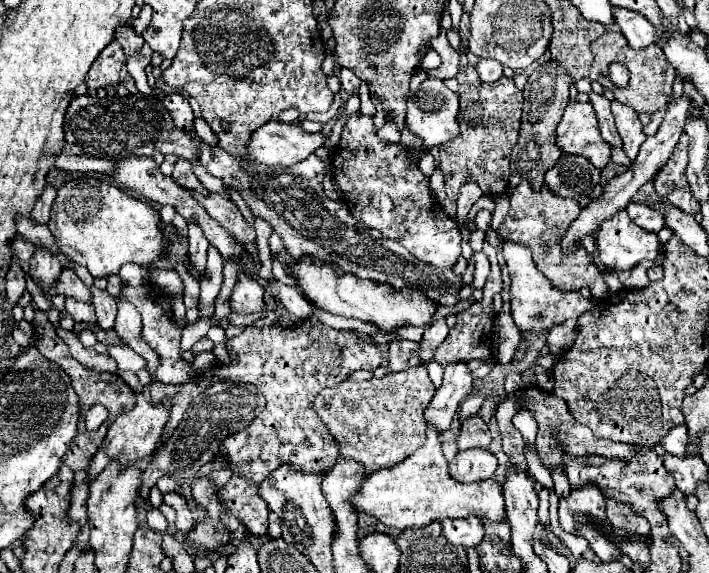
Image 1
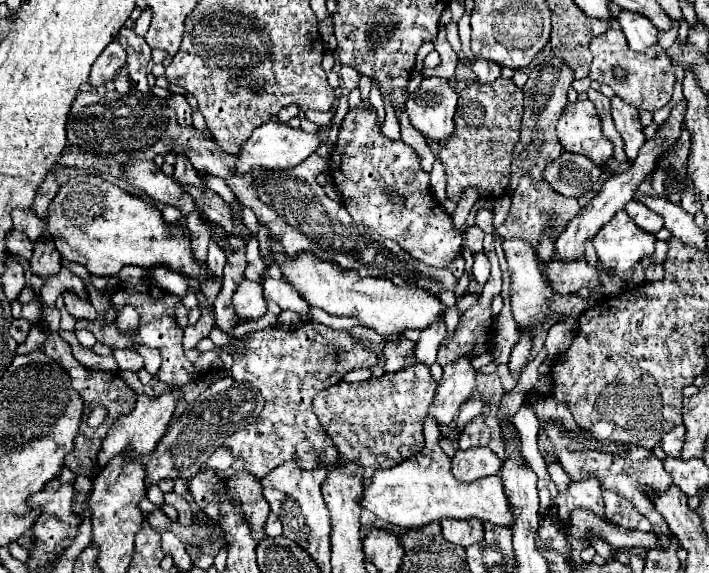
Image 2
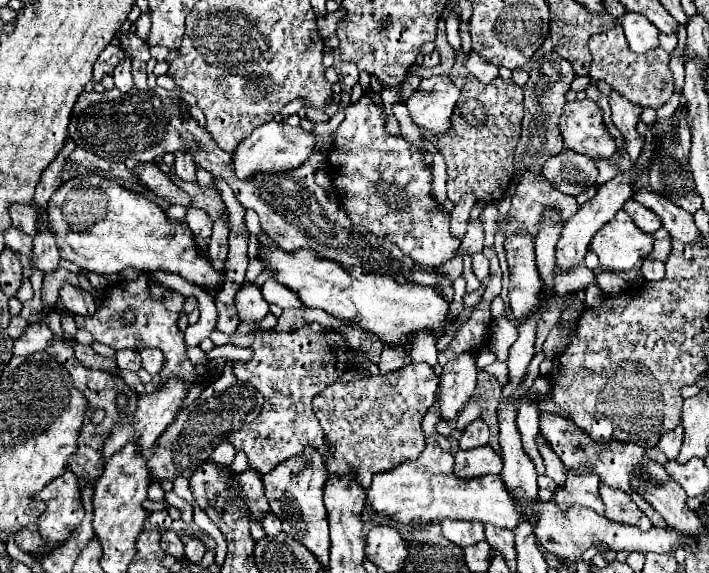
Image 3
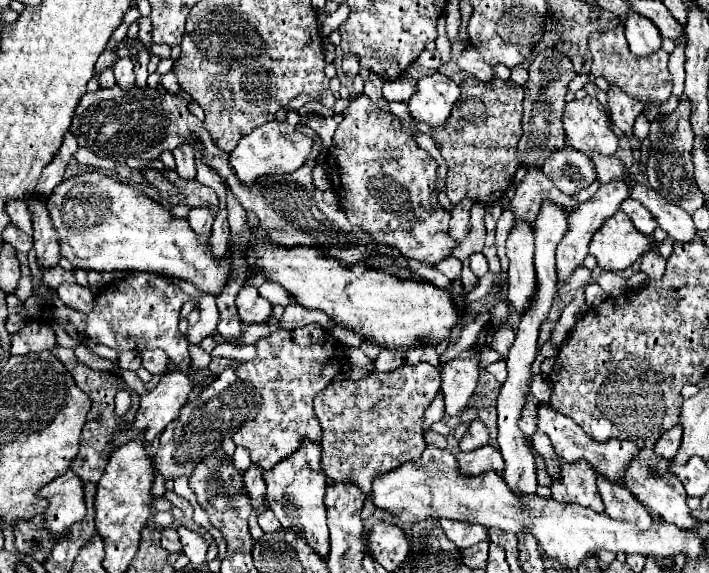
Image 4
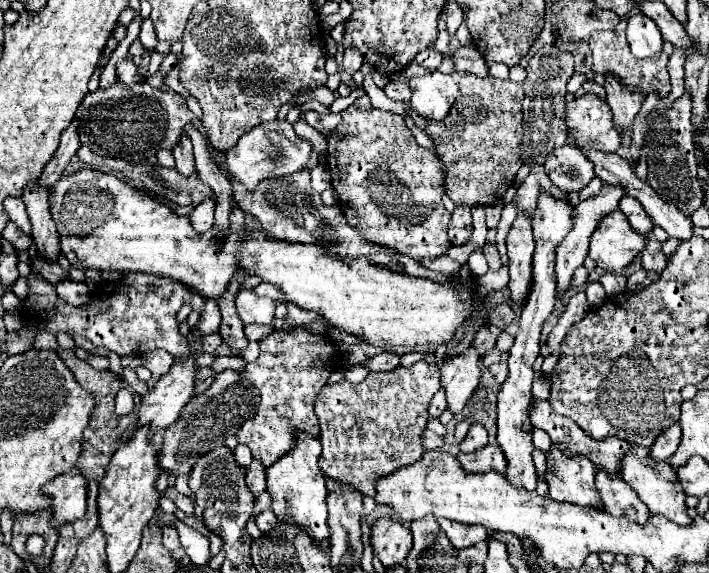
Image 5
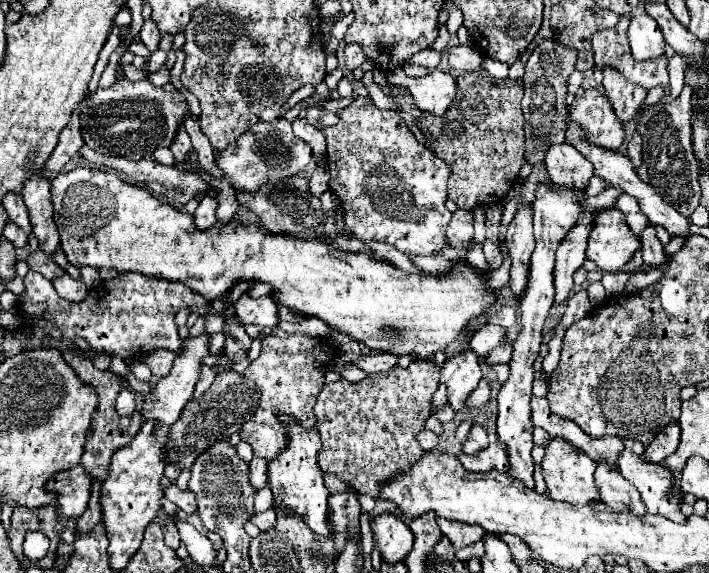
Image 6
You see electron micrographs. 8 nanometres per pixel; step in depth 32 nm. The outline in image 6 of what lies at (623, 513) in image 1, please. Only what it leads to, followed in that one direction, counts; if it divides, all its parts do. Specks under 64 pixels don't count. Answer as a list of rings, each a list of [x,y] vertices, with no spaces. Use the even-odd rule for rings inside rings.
[[[604,462],[596,466],[596,488],[600,492],[602,502],[610,508],[610,512],[622,512],[624,506],[628,506],[630,514],[644,516],[648,510],[644,508],[644,502],[640,500],[640,494],[624,476],[620,476],[618,468],[608,468]]]

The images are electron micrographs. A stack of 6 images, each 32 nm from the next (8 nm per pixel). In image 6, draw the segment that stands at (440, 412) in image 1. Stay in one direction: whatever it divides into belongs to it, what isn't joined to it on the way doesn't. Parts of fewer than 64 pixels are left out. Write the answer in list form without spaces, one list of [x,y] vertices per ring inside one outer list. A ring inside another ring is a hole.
[[[472,350],[460,352],[442,364],[440,382],[444,382],[444,386],[448,388],[448,404],[454,412],[460,412],[464,408],[466,398],[478,386],[480,378],[480,362],[476,352]]]

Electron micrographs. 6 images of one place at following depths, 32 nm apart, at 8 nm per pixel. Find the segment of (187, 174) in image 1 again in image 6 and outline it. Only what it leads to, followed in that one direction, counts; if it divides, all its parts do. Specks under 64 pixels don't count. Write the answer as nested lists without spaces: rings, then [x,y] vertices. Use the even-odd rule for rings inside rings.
[[[180,126],[178,128],[178,134],[176,134],[176,140],[172,144],[172,154],[176,158],[176,168],[182,170],[182,172],[188,172],[188,168],[184,168],[184,164],[180,164],[180,160],[184,160],[184,156],[192,150],[192,142],[190,142],[190,136],[186,134],[186,130]]]

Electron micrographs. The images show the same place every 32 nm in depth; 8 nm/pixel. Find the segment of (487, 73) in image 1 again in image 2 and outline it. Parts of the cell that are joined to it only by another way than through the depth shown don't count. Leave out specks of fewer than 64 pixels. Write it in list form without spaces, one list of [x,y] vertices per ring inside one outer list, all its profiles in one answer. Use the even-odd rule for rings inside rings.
[[[476,58],[476,62],[472,62],[470,66],[476,72],[480,82],[494,82],[496,78],[500,78],[502,66],[496,64],[496,62],[490,62],[490,60],[484,60],[484,58]]]

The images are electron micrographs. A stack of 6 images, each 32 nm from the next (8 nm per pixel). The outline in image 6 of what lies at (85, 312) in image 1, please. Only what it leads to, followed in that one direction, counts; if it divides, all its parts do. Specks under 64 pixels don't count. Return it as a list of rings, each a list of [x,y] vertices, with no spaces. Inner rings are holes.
[[[70,274],[58,276],[52,284],[54,284],[54,288],[56,288],[60,298],[64,298],[68,302],[74,302],[74,304],[82,302],[86,298],[86,292],[88,292],[86,284],[80,282],[80,280],[74,280]]]

